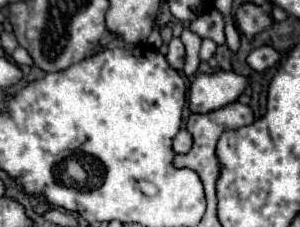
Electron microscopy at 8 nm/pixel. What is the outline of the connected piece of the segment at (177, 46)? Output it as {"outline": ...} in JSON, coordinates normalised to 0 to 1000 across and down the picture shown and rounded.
{"outline":[[[577,163],[560,198],[560,278],[567,295],[580,295],[587,313],[607,313],[613,295],[613,251],[620,251],[620,225],[613,225],[613,198],[597,163]]]}

